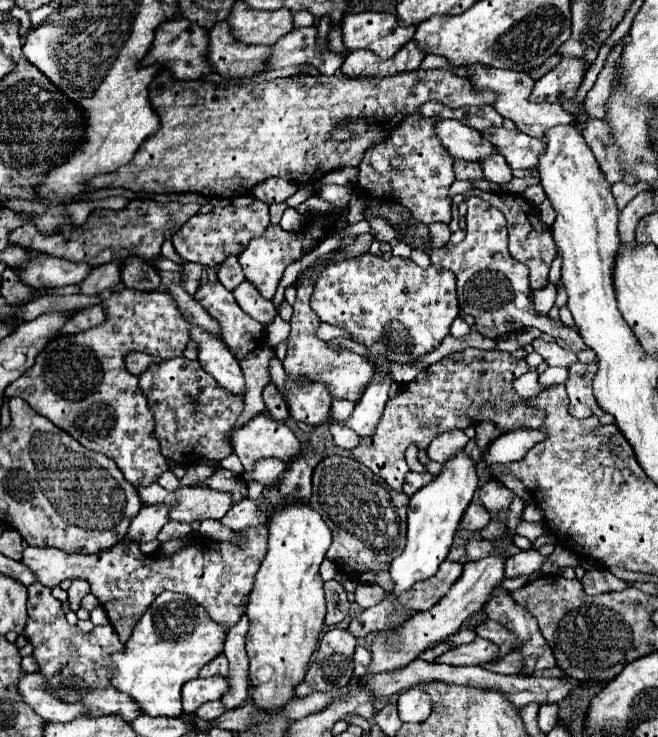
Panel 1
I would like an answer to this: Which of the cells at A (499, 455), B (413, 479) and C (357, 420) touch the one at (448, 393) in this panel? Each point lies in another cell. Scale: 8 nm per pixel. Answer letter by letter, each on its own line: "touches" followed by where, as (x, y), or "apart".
A: touches (520, 428)
B: touches (404, 481)
C: touches (378, 420)

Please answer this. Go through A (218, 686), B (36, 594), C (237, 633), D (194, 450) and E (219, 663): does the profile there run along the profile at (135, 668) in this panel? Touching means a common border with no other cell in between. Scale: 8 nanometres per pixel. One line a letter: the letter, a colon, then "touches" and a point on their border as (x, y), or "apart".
A: touches (181, 692)
B: touches (116, 688)
C: touches (224, 641)
D: apart
E: touches (208, 661)

